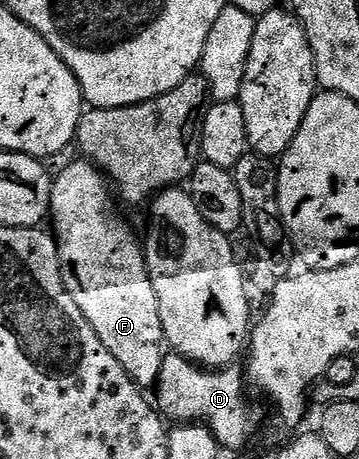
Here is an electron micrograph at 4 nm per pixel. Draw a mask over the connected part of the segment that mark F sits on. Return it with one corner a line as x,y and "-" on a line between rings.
78,158
75,164
70,164
59,176
53,177
50,186
49,219
54,219
52,235
58,244
56,257
64,286
68,294
72,294
72,302
84,314
84,318
96,330
100,342
124,366
128,378
143,390
155,387
160,378
162,361
164,359
164,337
160,322
160,302
156,302
156,290
152,286
150,272
146,269
146,254
140,240
130,233
130,228
114,213
114,200
110,197
111,185
107,177
95,165
85,159

